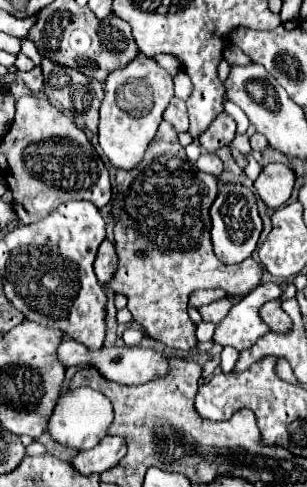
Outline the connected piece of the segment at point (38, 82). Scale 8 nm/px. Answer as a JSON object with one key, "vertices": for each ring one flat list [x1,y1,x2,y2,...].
{"vertices":[[35,66,31,72,23,72,23,74,19,74,19,76,23,78,25,86,27,86,33,94,37,94,37,92,41,90,41,86,43,86,43,76,41,76,41,68,39,68,39,66]]}

